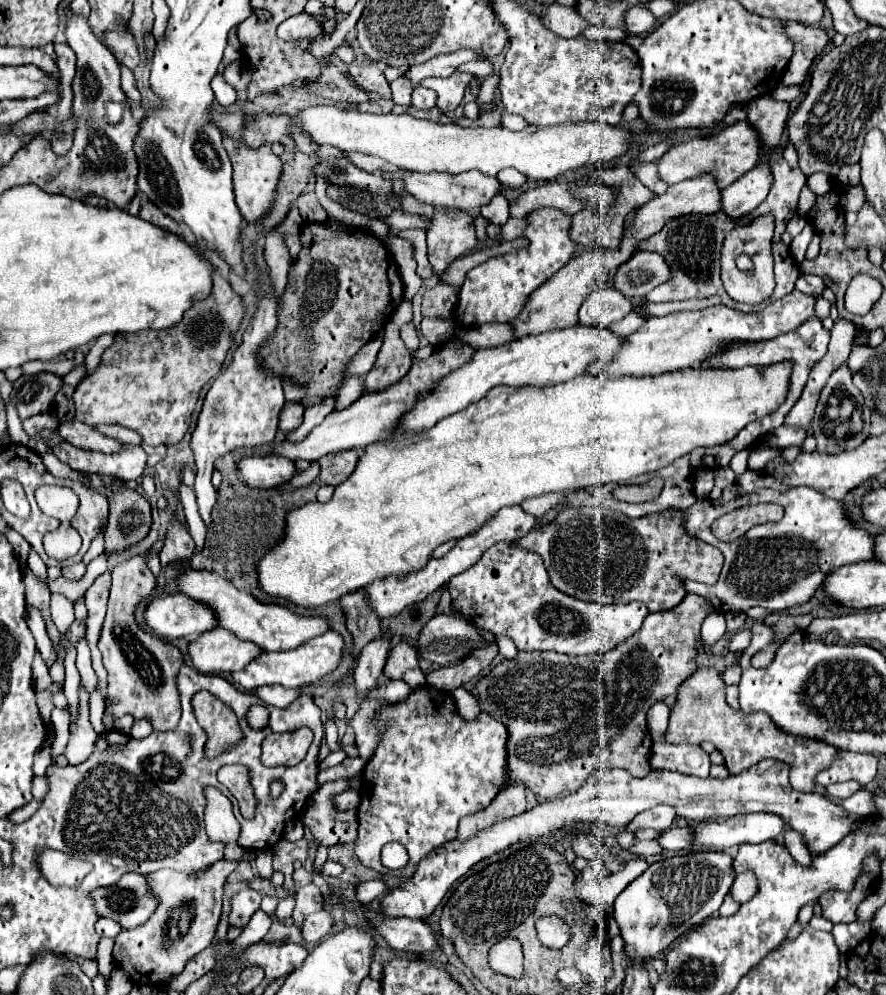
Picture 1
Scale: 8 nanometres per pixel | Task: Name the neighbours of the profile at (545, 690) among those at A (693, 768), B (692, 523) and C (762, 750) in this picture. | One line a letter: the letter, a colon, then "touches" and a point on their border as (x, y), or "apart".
A: touches (649, 756)
B: touches (703, 597)
C: touches (680, 685)

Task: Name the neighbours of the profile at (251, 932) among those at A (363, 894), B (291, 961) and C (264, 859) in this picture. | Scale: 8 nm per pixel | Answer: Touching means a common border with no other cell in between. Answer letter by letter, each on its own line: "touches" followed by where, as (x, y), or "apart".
A: apart
B: touches (254, 943)
C: apart

